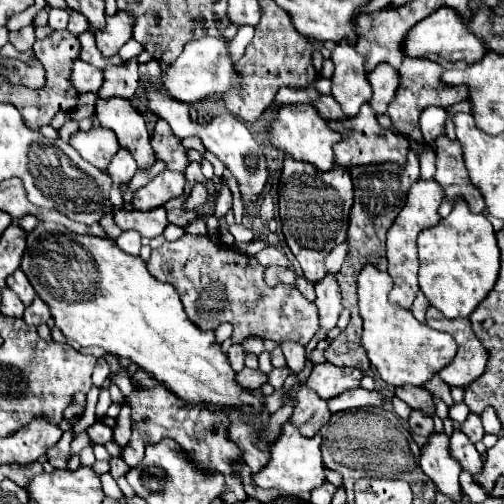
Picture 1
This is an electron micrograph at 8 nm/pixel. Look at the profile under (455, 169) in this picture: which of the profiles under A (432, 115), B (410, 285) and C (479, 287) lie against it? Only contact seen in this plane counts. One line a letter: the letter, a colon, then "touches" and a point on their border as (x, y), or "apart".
A: touches (436, 138)
B: touches (441, 186)
C: touches (468, 205)

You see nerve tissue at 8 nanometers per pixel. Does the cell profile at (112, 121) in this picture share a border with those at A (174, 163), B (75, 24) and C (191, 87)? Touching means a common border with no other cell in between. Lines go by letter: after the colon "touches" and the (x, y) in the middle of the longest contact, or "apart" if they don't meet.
A: touches (152, 148)
B: apart
C: apart

